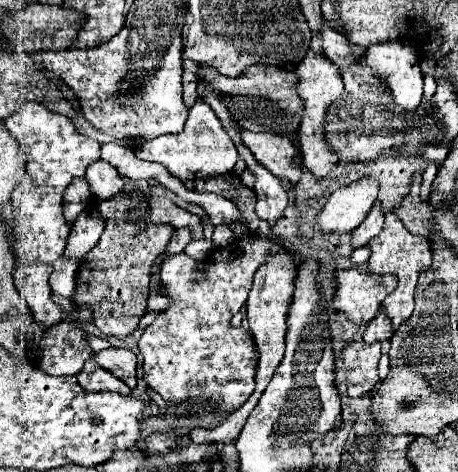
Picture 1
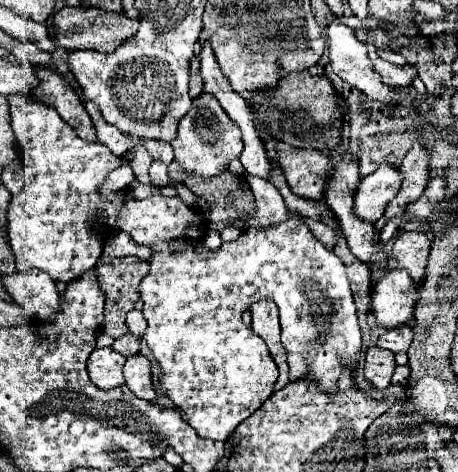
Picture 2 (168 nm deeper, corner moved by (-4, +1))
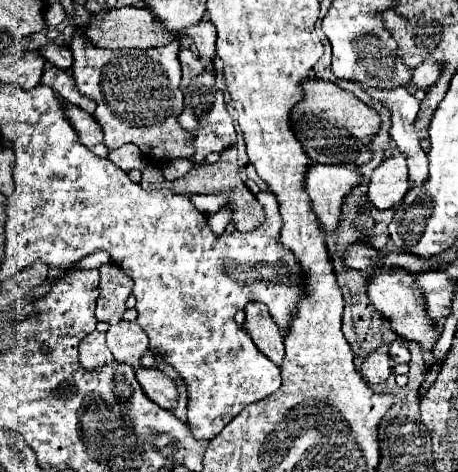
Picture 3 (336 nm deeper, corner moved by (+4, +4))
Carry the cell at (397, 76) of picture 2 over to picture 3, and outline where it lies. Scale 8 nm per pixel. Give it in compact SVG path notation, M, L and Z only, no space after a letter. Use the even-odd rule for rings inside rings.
M426 59L420 67L414 69L414 77L412 83L416 83L422 89L432 87L432 83L436 83L436 79L440 79L440 63L436 63L436 59Z

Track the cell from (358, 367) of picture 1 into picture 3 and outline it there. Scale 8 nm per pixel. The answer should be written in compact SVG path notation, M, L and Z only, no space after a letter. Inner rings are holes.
M372 351L368 359L360 365L360 373L368 383L386 383L390 375L390 355L382 351Z

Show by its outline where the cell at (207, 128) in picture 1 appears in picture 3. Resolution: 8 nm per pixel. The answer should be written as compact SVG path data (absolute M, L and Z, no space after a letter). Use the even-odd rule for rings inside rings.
M202 71L200 75L196 75L196 79L190 83L190 87L184 91L184 111L182 111L178 121L186 131L194 133L196 153L190 159L192 163L202 161L212 151L224 151L226 147L236 143L236 131L234 131L232 115L226 111L224 89L218 83L218 77L214 75L214 71Z

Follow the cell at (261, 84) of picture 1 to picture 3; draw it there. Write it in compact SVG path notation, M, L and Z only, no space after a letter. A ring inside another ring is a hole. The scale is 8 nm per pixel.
M308 79L302 83L304 99L292 109L292 129L304 151L314 163L328 165L364 165L372 159L368 145L378 135L380 115L364 105L352 93L340 89L336 83L322 79Z

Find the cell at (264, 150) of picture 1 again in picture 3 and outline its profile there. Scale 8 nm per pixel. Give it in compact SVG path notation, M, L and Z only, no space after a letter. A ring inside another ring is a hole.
M312 165L308 169L304 181L306 193L328 235L334 235L340 225L344 197L360 183L360 173L346 165Z

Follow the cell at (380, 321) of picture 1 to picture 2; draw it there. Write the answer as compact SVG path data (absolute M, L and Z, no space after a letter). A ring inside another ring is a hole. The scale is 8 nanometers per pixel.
M404 324L404 326L396 326L396 328L386 330L378 338L376 346L386 348L390 352L406 352L408 346L410 346L410 342L412 342L412 328L408 324Z

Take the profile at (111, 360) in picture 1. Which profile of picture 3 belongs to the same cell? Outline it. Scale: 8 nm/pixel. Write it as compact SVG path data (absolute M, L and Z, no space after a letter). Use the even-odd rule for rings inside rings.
M140 367L140 369L136 369L136 379L142 385L144 393L154 403L158 403L162 409L174 409L176 407L176 399L178 399L176 385L162 371Z

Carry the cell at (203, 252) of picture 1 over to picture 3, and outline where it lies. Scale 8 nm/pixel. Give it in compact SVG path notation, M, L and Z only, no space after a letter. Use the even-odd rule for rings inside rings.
M222 205L214 215L208 217L208 225L216 235L222 235L230 221L232 221L232 209L228 205Z

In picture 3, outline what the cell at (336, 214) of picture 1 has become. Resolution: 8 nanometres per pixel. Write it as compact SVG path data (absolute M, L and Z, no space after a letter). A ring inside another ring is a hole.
M396 151L380 163L368 185L368 197L378 209L390 209L398 205L408 193L408 167L404 153Z

